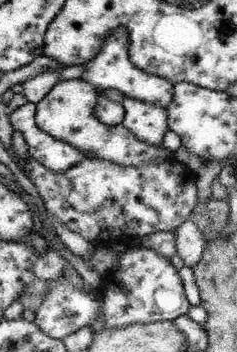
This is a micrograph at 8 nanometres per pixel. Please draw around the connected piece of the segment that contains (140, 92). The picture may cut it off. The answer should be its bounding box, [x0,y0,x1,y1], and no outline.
[81,27,174,108]

